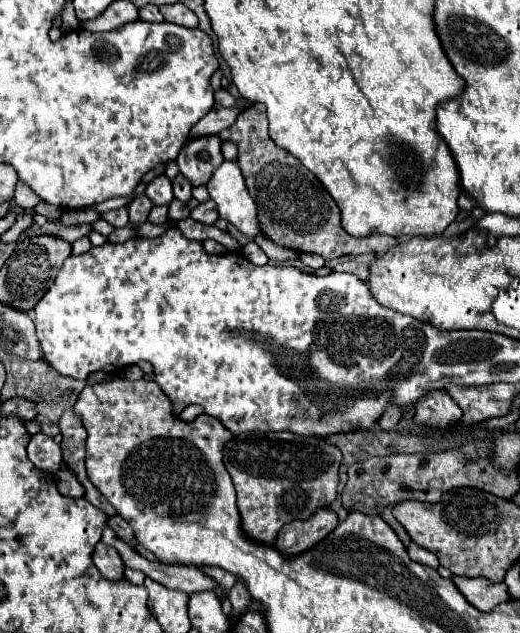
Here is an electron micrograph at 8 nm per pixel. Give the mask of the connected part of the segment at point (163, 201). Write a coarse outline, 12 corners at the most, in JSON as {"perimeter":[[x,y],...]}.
{"perimeter":[[165,175],[147,185],[145,195],[153,205],[169,205],[175,199]]}

